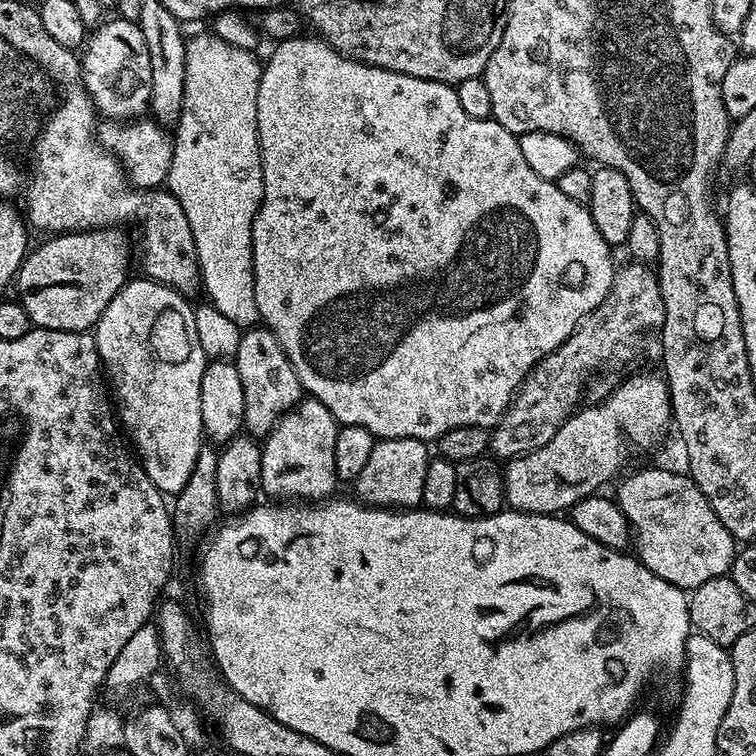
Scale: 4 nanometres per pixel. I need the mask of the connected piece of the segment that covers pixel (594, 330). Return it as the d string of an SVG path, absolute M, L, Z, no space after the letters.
M628 262L622 269L619 267L613 273L611 288L602 303L586 314L585 318L580 319L570 338L558 350L540 359L520 384L503 417L491 429L489 435L491 455L499 461L507 462L516 456L524 456L546 446L581 403L580 394L590 373L606 366L620 366L634 359L640 352L644 334L648 330L659 330L664 322L665 302L662 300L657 273L649 265L635 262Z

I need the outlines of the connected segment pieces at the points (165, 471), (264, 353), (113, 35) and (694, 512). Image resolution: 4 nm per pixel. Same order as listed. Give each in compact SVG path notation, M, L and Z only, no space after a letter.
M147 278L139 279L129 279L128 283L122 286L122 290L114 294L110 306L106 306L106 310L100 315L94 329L96 349L114 393L119 423L140 465L146 470L150 482L154 482L160 492L177 494L188 483L205 439L201 395L206 357L202 342L198 342L193 305L188 305L191 303L167 284Z
M253 326L243 333L238 342L238 350L234 357L238 374L242 378L242 394L246 401L244 411L244 428L247 435L263 438L270 430L302 399L300 379L286 358L286 350L278 342L278 338L263 326Z
M123 18L109 19L101 23L87 37L86 47L82 52L82 67L84 69L84 85L90 94L96 111L101 117L112 122L131 122L143 117L149 111L150 102L150 54L146 51L146 38L142 38L139 23Z
M644 468L633 476L625 475L614 499L632 527L634 552L640 563L676 588L691 590L710 582L710 578L731 573L738 541L718 522L718 514L714 514L706 494L698 490L692 477L680 472Z

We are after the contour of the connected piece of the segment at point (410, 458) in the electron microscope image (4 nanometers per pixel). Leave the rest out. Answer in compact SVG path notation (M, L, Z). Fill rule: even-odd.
M414 438L377 439L374 450L362 474L354 481L355 495L373 508L417 507L422 501L422 485L426 479L426 466L430 459L430 448L423 440Z

